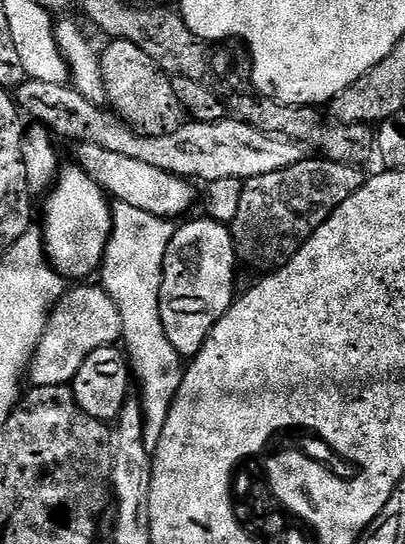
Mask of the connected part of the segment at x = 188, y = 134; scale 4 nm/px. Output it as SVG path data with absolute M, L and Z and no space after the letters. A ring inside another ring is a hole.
M29 79L17 86L16 101L23 115L31 114L35 123L45 126L59 139L76 138L80 144L91 142L108 152L132 156L132 160L140 160L140 164L160 168L160 172L175 174L177 178L199 178L202 184L212 180L247 182L256 176L268 176L268 172L292 168L292 164L303 162L308 157L307 147L292 136L260 132L260 128L252 128L233 116L227 116L220 122L186 120L180 128L176 128L176 132L168 132L168 136L137 134L113 109L88 100L66 82L48 84L45 80Z

